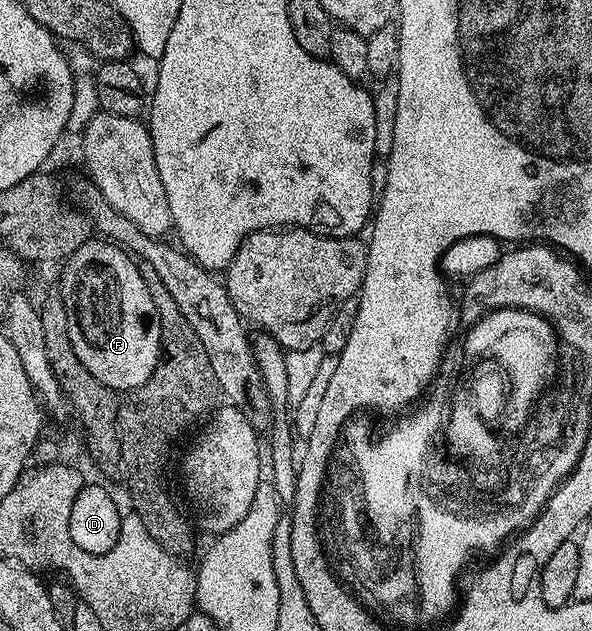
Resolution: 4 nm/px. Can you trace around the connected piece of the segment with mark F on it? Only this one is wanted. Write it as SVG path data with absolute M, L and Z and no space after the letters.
M102 239L86 240L66 259L61 268L61 276L65 280L61 300L67 311L67 336L71 339L72 348L70 351L81 358L93 378L105 382L105 386L114 388L116 393L126 394L146 383L159 365L162 328L158 308L154 305L154 293L147 285L146 278L139 273L140 265L133 259L132 253L110 239Z

